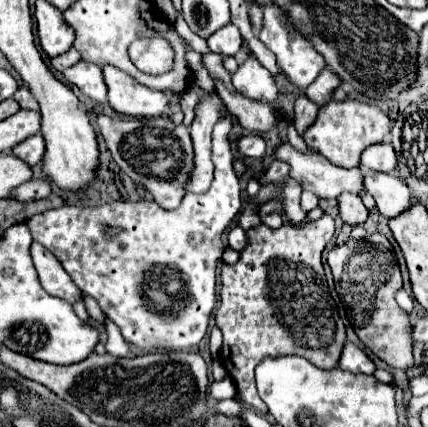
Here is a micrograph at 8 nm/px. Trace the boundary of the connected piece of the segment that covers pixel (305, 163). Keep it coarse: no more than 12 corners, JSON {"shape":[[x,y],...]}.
{"shape":[[290,144],[276,158],[290,176],[320,198],[362,196],[360,168],[338,168],[324,156]]}

